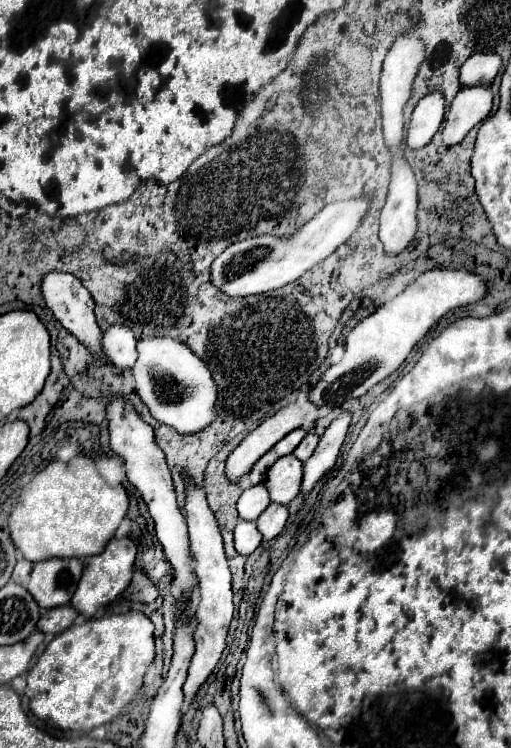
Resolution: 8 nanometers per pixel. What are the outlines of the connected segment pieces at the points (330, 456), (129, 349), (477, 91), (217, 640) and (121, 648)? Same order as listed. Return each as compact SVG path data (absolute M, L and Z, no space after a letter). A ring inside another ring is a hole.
M340 415L338 419L332 421L332 425L320 437L320 443L318 443L314 455L304 463L302 495L308 495L314 489L314 485L328 473L328 469L334 467L340 447L344 443L348 425L350 425L350 415Z
M110 325L102 331L102 349L116 367L132 367L136 363L136 339L126 325Z
M470 85L462 87L454 97L450 111L446 115L446 125L442 131L444 145L460 143L466 133L480 121L488 117L492 109L492 89L490 85Z
M188 483L188 501L186 501L186 521L188 521L188 533L190 533L190 553L194 557L194 573L198 577L198 589L200 589L200 603L196 609L196 631L194 631L194 639L196 639L196 653L192 657L190 669L188 669L188 679L184 683L184 705L182 705L182 713L188 711L192 697L196 695L198 687L208 679L208 675L212 673L212 669L216 667L224 645L226 645L226 633L232 621L232 589L230 589L230 569L226 563L226 555L224 555L224 541L218 529L218 523L206 503L206 495L202 487L196 487L192 483Z
M128 611L120 615L90 619L82 625L72 625L64 633L56 635L38 657L36 665L28 671L28 685L24 693L30 699L30 711L38 719L46 721L48 727L56 727L62 731L90 731L92 727L112 721L142 687L146 667L154 659L152 629L152 621L142 611Z

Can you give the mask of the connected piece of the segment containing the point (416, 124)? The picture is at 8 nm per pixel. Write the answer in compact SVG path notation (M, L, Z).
M430 91L426 97L422 97L412 113L412 121L408 127L406 143L410 149L420 149L434 133L440 129L444 119L444 95L440 91Z

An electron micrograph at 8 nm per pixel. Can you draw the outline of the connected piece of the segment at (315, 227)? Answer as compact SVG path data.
M364 197L344 199L326 205L312 221L308 221L298 233L288 239L276 239L262 235L256 239L246 239L228 245L210 267L210 281L216 289L230 297L248 297L258 293L268 293L296 281L312 265L326 259L338 245L342 245L358 227L360 219L368 211L370 201Z

